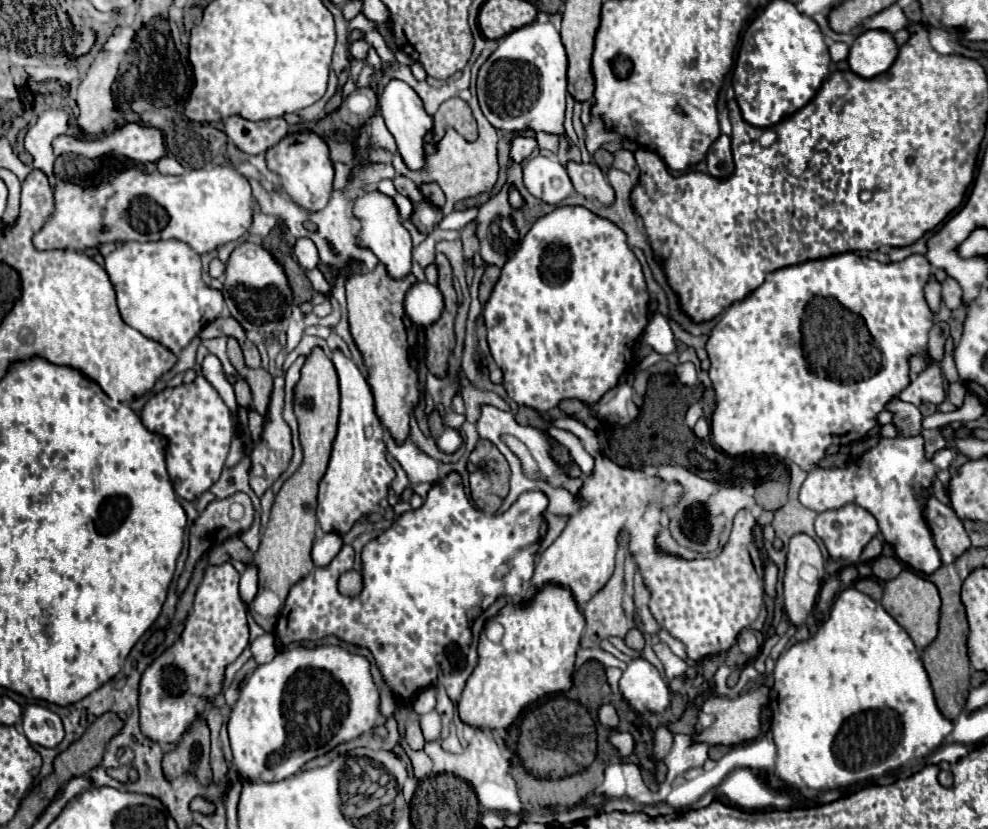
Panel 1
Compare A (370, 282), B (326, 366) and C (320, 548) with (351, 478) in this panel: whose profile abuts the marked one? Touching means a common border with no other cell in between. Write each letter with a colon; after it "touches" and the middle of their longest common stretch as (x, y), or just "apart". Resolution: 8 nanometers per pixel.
A: touches (374, 404)
B: touches (339, 412)
C: touches (333, 531)

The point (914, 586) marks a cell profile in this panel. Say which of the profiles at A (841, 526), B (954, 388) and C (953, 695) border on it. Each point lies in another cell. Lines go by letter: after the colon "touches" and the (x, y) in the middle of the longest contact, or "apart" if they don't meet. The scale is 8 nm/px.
A: apart
B: apart
C: touches (939, 612)

